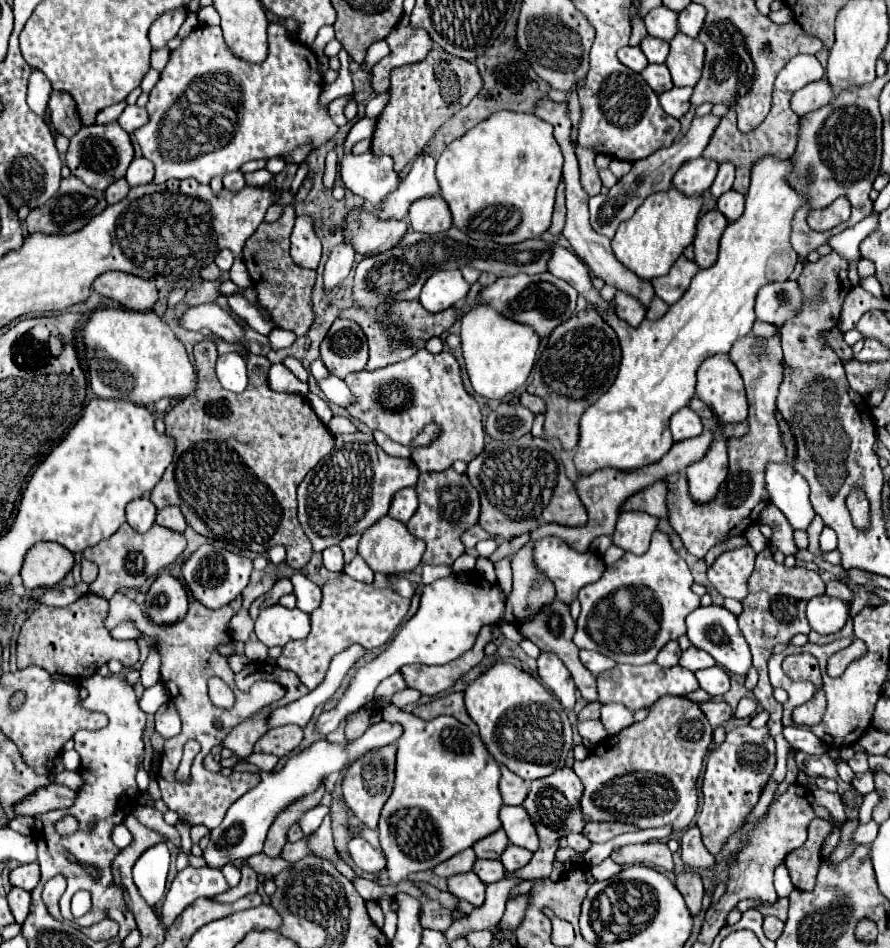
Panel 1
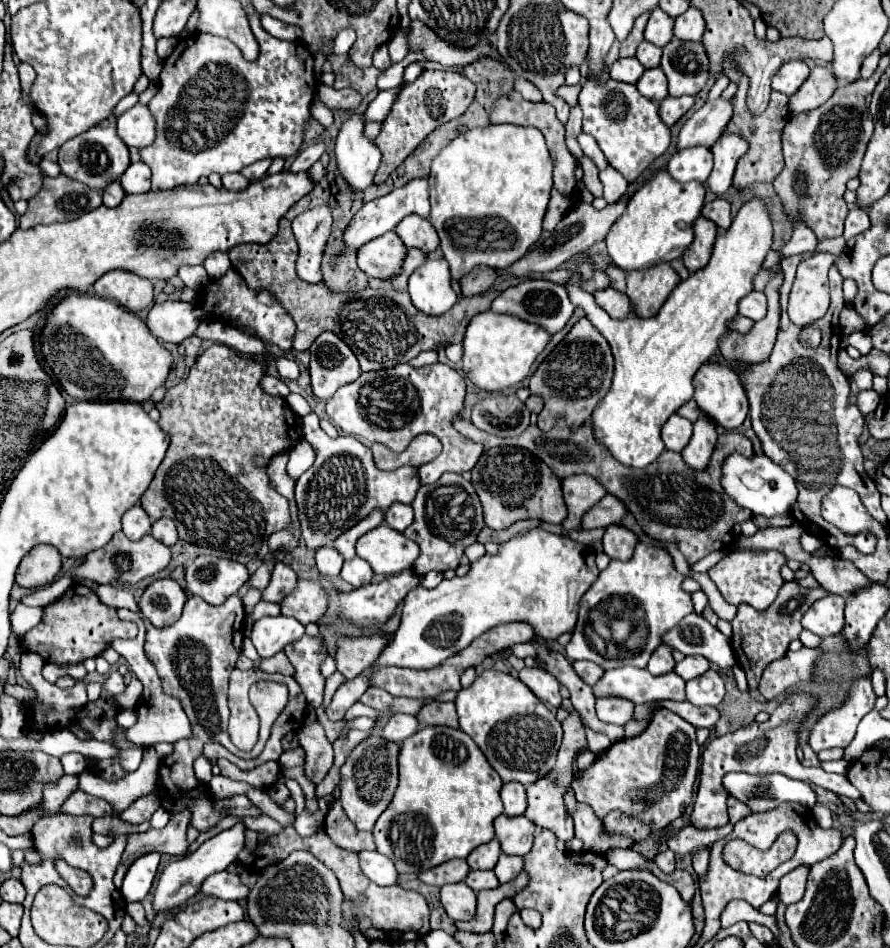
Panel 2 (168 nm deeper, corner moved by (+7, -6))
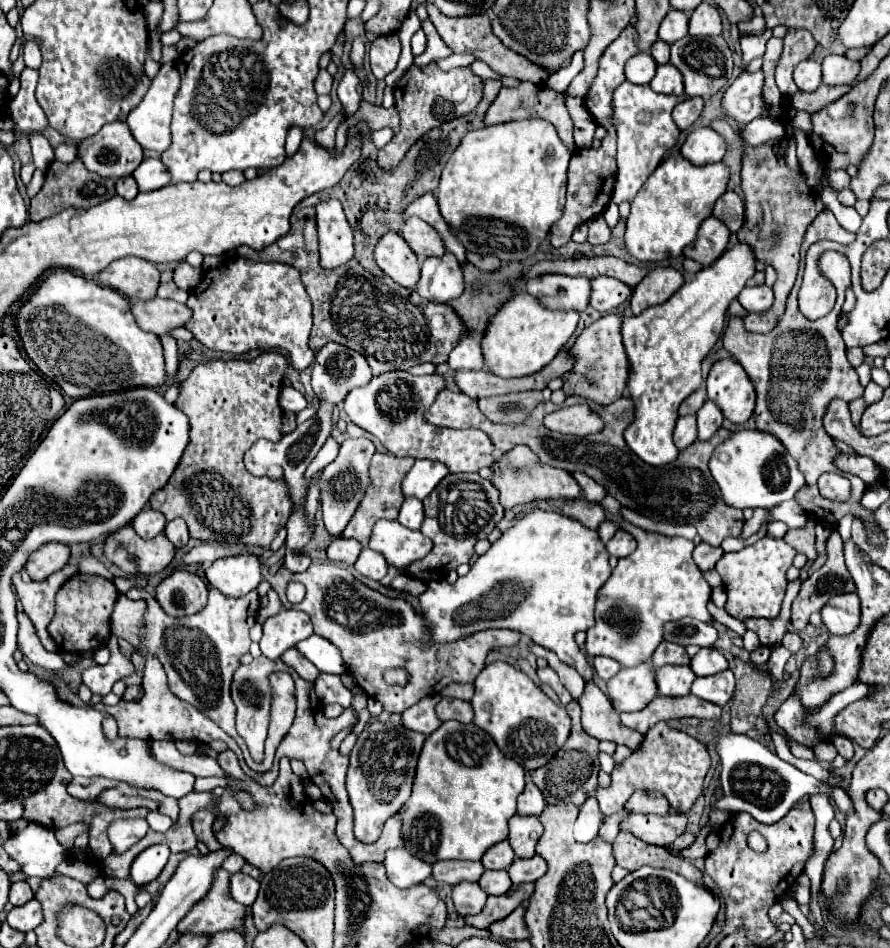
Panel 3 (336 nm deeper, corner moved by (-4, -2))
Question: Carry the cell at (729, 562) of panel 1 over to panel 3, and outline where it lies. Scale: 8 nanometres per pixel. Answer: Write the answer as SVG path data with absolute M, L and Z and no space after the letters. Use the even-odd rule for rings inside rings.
M762 538L754 546L744 548L740 552L724 554L716 562L716 572L722 576L724 590L728 594L728 602L724 610L738 620L746 618L776 618L780 614L780 606L786 592L786 570L792 566L796 550L788 546L784 540Z

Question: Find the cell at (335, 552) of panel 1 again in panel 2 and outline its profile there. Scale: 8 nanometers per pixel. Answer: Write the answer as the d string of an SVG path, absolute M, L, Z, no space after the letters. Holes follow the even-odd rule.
M329 546L329 548L317 550L315 560L317 560L317 568L319 568L319 572L321 572L323 576L329 576L329 578L339 576L341 566L343 566L343 556L341 556L335 548Z

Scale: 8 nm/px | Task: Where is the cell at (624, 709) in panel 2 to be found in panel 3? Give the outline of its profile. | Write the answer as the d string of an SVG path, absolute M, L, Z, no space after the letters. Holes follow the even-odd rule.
M648 662L620 668L616 678L608 680L608 696L616 712L636 712L648 706L656 696L654 668Z

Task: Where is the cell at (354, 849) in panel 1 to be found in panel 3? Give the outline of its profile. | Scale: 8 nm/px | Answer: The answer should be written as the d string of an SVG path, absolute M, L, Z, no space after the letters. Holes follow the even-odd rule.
M394 848L386 852L384 860L388 878L398 888L410 888L414 884L424 882L432 874L432 866L414 854L408 854L406 848Z

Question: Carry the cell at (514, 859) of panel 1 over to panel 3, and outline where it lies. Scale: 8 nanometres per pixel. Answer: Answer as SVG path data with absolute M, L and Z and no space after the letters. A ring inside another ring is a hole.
M536 854L536 856L528 858L528 860L516 858L512 862L512 866L508 868L508 874L510 874L512 884L522 884L522 882L536 882L546 870L548 870L548 866L546 866L544 858L540 858Z

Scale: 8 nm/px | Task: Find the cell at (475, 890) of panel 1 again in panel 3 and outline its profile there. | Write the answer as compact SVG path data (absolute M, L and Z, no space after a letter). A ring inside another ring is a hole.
M460 882L458 886L454 886L454 892L452 892L454 908L460 916L478 914L484 908L486 898L488 898L486 892L480 890L476 882Z

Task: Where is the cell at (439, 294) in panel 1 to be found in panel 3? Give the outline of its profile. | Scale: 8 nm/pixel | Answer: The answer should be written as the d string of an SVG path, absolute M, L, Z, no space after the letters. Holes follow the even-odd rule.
M446 252L440 258L422 262L422 276L416 292L430 302L450 302L464 292L464 278L454 254Z

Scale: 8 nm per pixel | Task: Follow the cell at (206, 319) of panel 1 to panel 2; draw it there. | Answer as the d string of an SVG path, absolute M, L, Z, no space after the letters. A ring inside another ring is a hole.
M167 300L155 304L145 324L157 336L161 342L183 342L191 334L195 334L197 326L205 320L205 312L199 304L191 302L179 302L179 300Z

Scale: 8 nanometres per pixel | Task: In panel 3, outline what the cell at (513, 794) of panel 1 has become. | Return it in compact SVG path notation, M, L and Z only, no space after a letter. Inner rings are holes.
M528 778L524 792L518 796L518 814L520 816L540 816L546 802L534 782Z

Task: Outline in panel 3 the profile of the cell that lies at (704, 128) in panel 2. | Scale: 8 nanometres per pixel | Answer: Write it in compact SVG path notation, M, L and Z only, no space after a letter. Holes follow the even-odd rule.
M762 69L754 74L740 74L724 94L722 106L726 116L732 118L736 124L748 124L754 118L762 118L764 116L762 86L764 86Z

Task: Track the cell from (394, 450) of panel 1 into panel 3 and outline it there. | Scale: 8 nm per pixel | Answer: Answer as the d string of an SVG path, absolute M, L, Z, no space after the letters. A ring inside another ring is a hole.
M376 452L372 456L372 462L370 462L370 486L366 488L364 492L364 498L362 502L358 504L354 516L350 518L348 526L344 528L342 536L344 538L356 538L358 542L362 542L364 546L368 544L368 538L370 538L370 532L372 532L372 526L380 520L380 518L386 518L386 520L396 520L398 516L398 510L404 502L404 494L402 494L402 480L404 476L408 474L408 470L412 468L414 464L414 458L398 458L398 456L392 456L392 454L380 454Z

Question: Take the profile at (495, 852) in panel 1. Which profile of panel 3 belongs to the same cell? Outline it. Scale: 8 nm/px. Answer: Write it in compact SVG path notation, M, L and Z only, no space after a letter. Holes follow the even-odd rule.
M508 840L494 844L484 856L482 856L482 864L484 868L492 868L492 870L506 870L510 866L510 862L516 858L512 846L508 844Z

